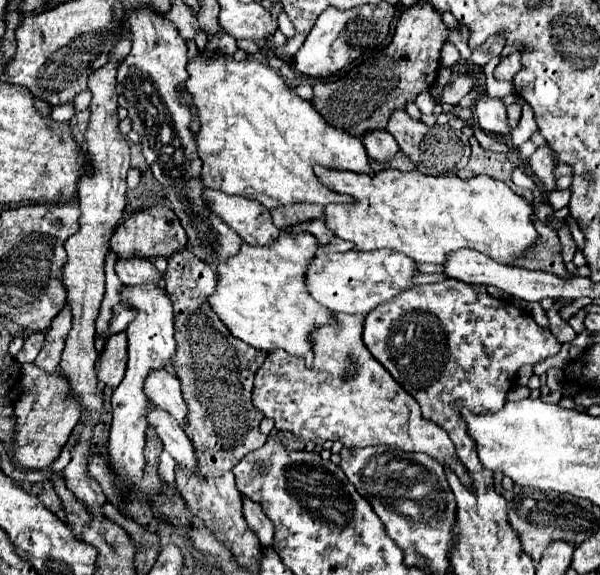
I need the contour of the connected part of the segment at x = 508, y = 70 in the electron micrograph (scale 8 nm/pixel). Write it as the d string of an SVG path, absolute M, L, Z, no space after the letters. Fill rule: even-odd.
M519 52L509 54L495 68L495 78L497 80L511 80L519 72L519 68L521 68L521 56L519 56Z

